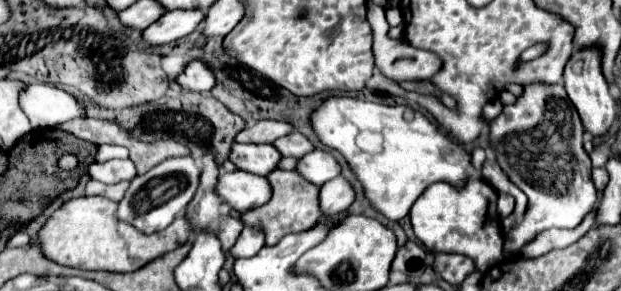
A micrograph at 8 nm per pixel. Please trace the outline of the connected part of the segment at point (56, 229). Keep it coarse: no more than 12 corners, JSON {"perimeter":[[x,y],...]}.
{"perimeter":[[103,196],[65,202],[37,244],[57,264],[135,272],[187,242],[143,234]]}

